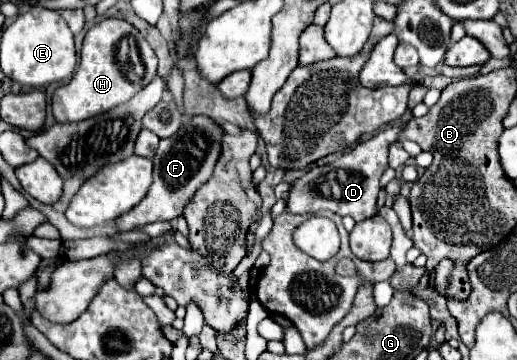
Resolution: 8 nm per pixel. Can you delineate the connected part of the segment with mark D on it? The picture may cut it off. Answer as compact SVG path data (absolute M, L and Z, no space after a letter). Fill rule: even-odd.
M387 127L385 131L379 131L371 139L359 143L355 149L335 159L331 165L313 167L303 177L295 179L285 197L287 213L299 215L299 213L315 213L319 209L327 209L337 215L351 215L355 221L363 221L377 215L379 181L389 165L387 147L389 143L397 141L397 131L401 131L401 127Z

